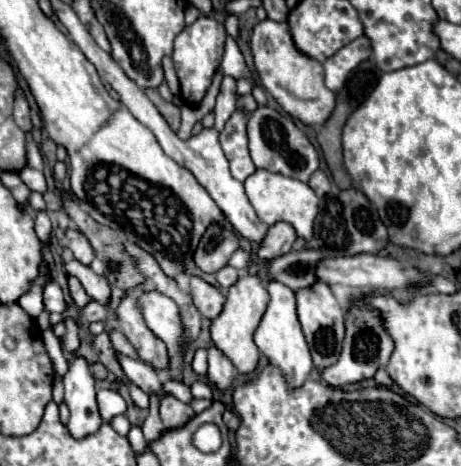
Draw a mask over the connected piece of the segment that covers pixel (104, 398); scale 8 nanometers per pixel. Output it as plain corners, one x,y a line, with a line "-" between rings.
101,388
97,392
97,404
99,404
99,412
101,412
101,418
105,422
109,422
113,416
117,414
125,414
125,400
119,396
119,392
115,390
109,390
109,388

